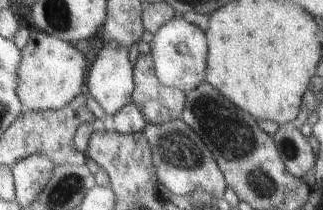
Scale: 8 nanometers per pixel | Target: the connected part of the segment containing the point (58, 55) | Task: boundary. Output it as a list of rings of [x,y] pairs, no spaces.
[[[36,27],[33,31],[29,45],[23,50],[24,59],[19,69],[19,97],[26,112],[62,109],[87,92],[89,59],[72,42]]]

